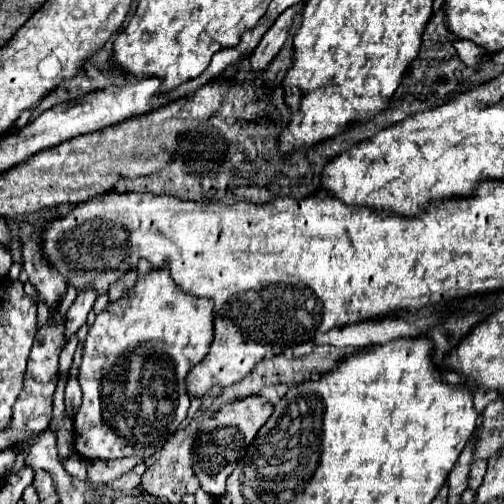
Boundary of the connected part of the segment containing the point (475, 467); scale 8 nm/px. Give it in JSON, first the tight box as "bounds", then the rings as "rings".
{"bounds":[470,460,486,490],"rings":[[[476,460],[474,464],[472,464],[472,470],[470,470],[470,488],[472,490],[476,490],[480,484],[482,484],[482,478],[484,478],[484,474],[486,474],[486,460]]]}

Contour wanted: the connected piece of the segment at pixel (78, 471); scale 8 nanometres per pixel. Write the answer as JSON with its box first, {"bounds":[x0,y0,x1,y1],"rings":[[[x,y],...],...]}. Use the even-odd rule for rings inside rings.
{"bounds":[62,454,86,480],"rings":[[[76,454],[76,460],[74,458],[68,458],[62,462],[66,466],[66,472],[72,474],[74,478],[78,480],[86,480],[86,460],[80,458],[80,454]]]}

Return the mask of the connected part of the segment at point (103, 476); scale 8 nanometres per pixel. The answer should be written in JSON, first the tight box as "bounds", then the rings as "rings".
{"bounds":[88,456,144,484],"rings":[[[128,456],[124,460],[96,460],[88,462],[88,482],[92,484],[110,484],[122,474],[130,472],[136,464],[144,462],[140,456]]]}

